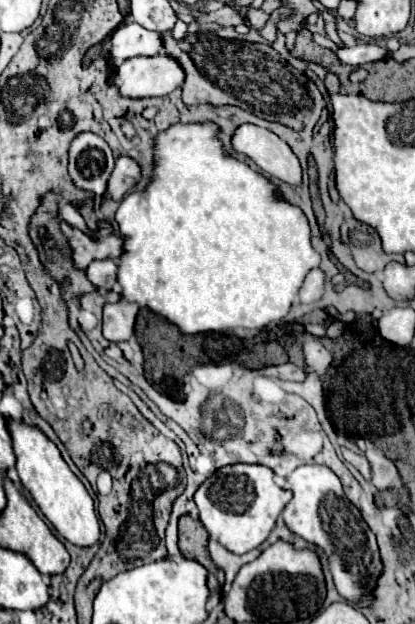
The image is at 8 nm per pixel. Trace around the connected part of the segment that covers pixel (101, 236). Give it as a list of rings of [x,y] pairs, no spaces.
[[[103,220],[99,222],[97,230],[91,230],[91,234],[85,234],[79,228],[71,226],[67,242],[75,270],[85,270],[93,260],[119,260],[123,254],[125,238],[119,234],[119,230],[113,228],[111,222]]]

